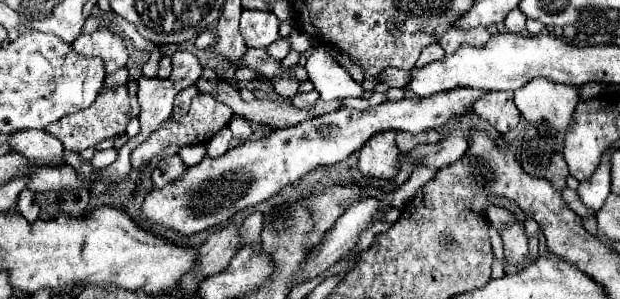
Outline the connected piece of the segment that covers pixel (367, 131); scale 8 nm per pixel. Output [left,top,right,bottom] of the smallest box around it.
[142,88,486,236]

